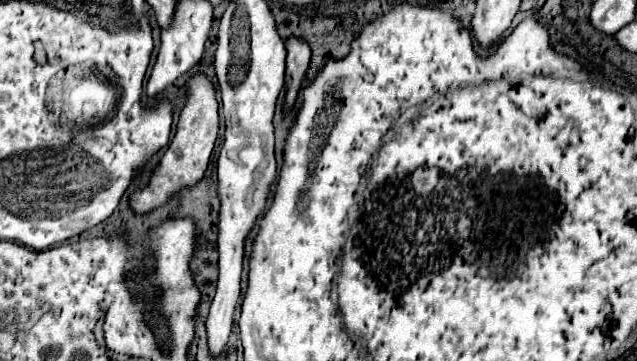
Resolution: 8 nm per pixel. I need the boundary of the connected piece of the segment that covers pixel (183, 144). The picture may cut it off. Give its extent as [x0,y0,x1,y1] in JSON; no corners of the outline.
[129,72,219,216]

